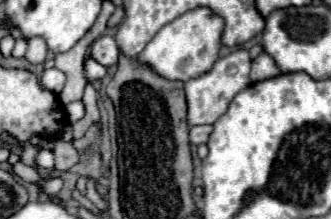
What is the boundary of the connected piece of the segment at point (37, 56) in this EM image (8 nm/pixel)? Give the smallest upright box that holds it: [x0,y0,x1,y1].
[26,37,48,65]

